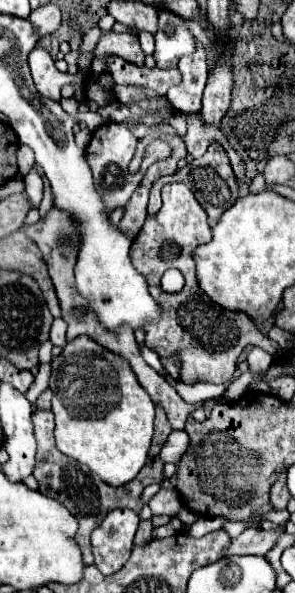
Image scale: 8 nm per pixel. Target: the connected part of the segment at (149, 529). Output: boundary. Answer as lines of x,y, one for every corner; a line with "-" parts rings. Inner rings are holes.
141,521
139,529
137,529
137,535
135,535
135,545
149,543
151,539
153,539
153,525
151,525
151,521

